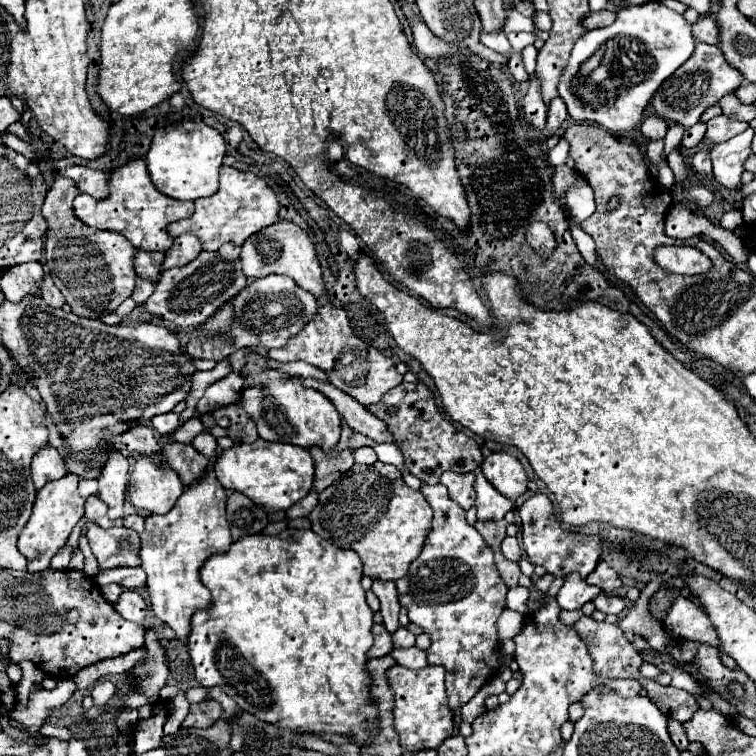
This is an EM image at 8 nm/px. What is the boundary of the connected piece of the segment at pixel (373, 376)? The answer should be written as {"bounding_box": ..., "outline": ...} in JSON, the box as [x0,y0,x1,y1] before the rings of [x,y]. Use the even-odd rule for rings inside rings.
{"bounding_box":[298,303,402,405],"outline":[[[332,303],[322,305],[318,309],[318,317],[314,317],[314,321],[310,321],[306,325],[306,329],[304,329],[304,349],[310,349],[312,359],[298,359],[298,361],[306,361],[314,367],[324,369],[328,373],[328,379],[338,389],[352,395],[362,405],[378,403],[380,397],[386,391],[390,391],[392,387],[396,387],[402,381],[402,375],[396,373],[394,363],[388,357],[384,357],[378,349],[374,349],[374,347],[366,345],[364,341],[360,341],[352,333],[346,311],[336,309]],[[362,383],[366,383],[366,387]]]}

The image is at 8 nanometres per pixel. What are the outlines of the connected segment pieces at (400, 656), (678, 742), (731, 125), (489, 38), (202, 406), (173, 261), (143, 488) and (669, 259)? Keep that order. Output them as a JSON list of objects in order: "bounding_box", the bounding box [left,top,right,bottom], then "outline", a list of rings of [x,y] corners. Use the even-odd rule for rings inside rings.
[{"bounding_box":[390,647,428,669],"outline":[[[408,647],[408,649],[394,649],[390,653],[398,665],[406,667],[406,669],[422,669],[428,665],[426,661],[426,653],[418,647]]]},{"bounding_box":[668,717,688,751],"outline":[[[670,717],[670,719],[668,719],[668,731],[670,731],[670,737],[672,737],[674,745],[676,745],[680,751],[688,749],[688,737],[686,737],[680,721],[676,721],[676,719]]]},{"bounding_box":[706,115,748,143],"outline":[[[718,115],[718,117],[710,119],[706,125],[708,125],[706,139],[710,139],[712,143],[728,141],[730,137],[734,137],[734,135],[738,135],[738,133],[742,133],[742,131],[748,129],[748,123],[730,119],[730,117],[726,117],[726,115]]]},{"bounding_box":[480,31,514,59],"outline":[[[482,31],[480,41],[482,41],[486,47],[498,51],[500,55],[504,55],[504,57],[508,57],[508,59],[514,57],[514,49],[512,49],[512,45],[508,43],[508,39],[506,39],[506,35],[504,35],[502,31],[500,31],[500,33],[484,33],[484,31]]]},{"bounding_box":[198,373,242,413],"outline":[[[228,373],[226,377],[214,381],[206,389],[204,397],[198,401],[198,411],[208,413],[220,405],[236,403],[238,401],[238,389],[242,389],[242,377],[238,377],[238,373]]]},{"bounding_box":[162,235,202,269],"outline":[[[180,235],[174,239],[172,247],[164,253],[164,261],[162,261],[162,269],[172,269],[172,267],[182,267],[186,263],[190,263],[194,257],[198,257],[198,253],[202,251],[198,237],[194,235]]]},{"bounding_box":[128,453,182,513],"outline":[[[158,453],[154,455],[140,455],[134,463],[134,469],[130,473],[130,485],[128,485],[128,495],[134,507],[146,509],[148,513],[168,513],[174,503],[178,501],[180,493],[182,493],[182,481],[178,477],[178,473],[174,469],[170,469],[168,465],[158,465]]]},{"bounding_box":[654,245,712,275],"outline":[[[662,245],[654,249],[654,261],[660,269],[678,275],[704,275],[712,269],[712,261],[696,247]]]}]

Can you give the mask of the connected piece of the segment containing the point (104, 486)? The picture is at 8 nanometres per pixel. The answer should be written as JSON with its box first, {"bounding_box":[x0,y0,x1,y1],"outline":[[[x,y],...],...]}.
{"bounding_box":[98,451,130,517],"outline":[[[120,451],[108,453],[108,463],[102,465],[98,475],[98,497],[108,505],[108,517],[124,517],[124,501],[126,501],[126,485],[128,485],[128,469],[130,463]]]}

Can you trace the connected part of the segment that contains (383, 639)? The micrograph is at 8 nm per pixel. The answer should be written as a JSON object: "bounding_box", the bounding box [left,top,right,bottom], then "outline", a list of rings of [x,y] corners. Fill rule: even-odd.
{"bounding_box":[366,625,394,659],"outline":[[[374,625],[372,633],[374,633],[374,645],[368,649],[366,657],[372,659],[372,657],[388,655],[394,647],[392,647],[392,639],[390,639],[390,633],[386,631],[386,627],[384,625]]]}

